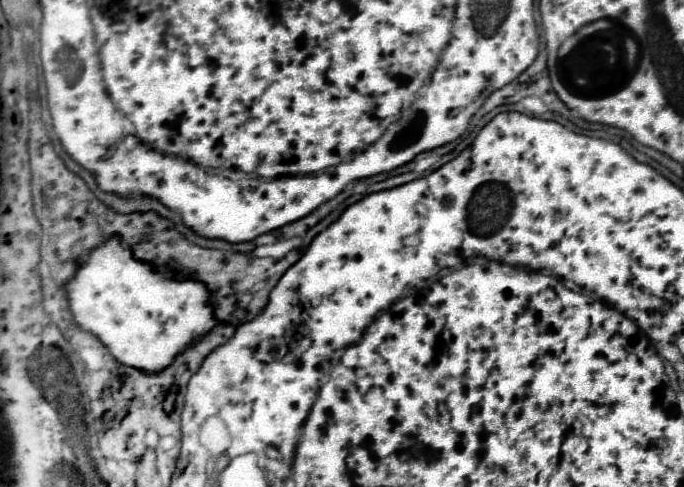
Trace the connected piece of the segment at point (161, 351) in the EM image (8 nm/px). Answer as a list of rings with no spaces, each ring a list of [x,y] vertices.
[[[109,236],[93,248],[63,290],[73,322],[99,338],[121,366],[141,368],[141,372],[165,370],[181,352],[217,326],[205,284],[173,280],[173,272],[157,272],[145,260],[137,260],[117,236]]]

